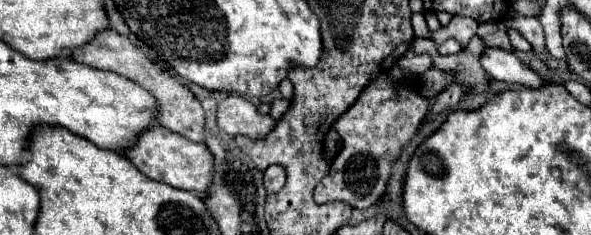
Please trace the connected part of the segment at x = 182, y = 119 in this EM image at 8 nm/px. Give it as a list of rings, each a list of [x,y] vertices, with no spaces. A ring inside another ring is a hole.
[[[103,30],[99,32],[99,36],[79,48],[73,50],[73,60],[87,64],[91,68],[97,70],[107,70],[107,72],[115,72],[119,76],[125,76],[137,84],[141,84],[143,88],[147,88],[159,102],[159,114],[157,114],[157,122],[165,128],[169,128],[171,132],[177,132],[193,142],[203,142],[205,140],[205,110],[203,106],[199,106],[199,100],[195,94],[191,94],[191,90],[187,86],[183,86],[179,80],[175,80],[165,68],[157,66],[143,50],[139,50],[127,36],[117,34],[115,30]]]

